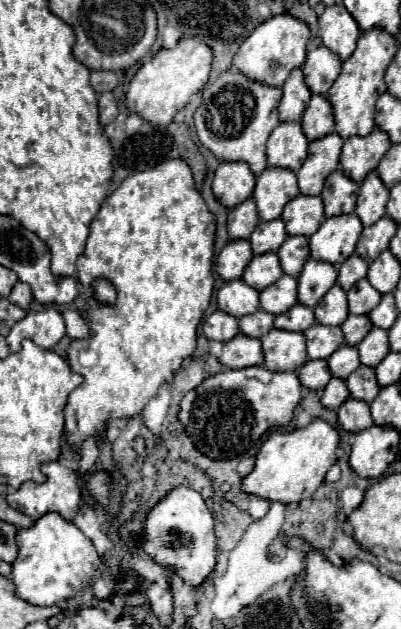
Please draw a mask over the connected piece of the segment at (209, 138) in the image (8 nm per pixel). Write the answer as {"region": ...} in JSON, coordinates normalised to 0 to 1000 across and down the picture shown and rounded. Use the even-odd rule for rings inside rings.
{"region":[[[564,111],[544,127],[509,140],[504,165],[484,178],[484,197],[499,229],[554,258],[613,258],[623,273],[643,280],[663,267],[663,223],[698,197],[693,162],[698,140],[673,140],[618,127],[594,111]]]}

